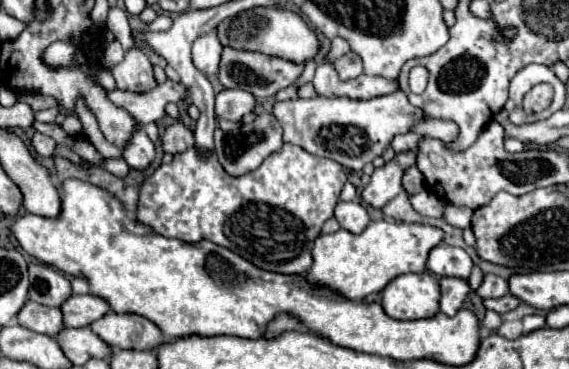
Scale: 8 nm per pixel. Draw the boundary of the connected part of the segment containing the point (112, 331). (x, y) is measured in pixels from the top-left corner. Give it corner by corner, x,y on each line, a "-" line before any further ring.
109,311
89,327
109,347
117,347
117,349
137,349
137,351
155,349
165,341
161,331
155,327
155,323
135,313
119,315

